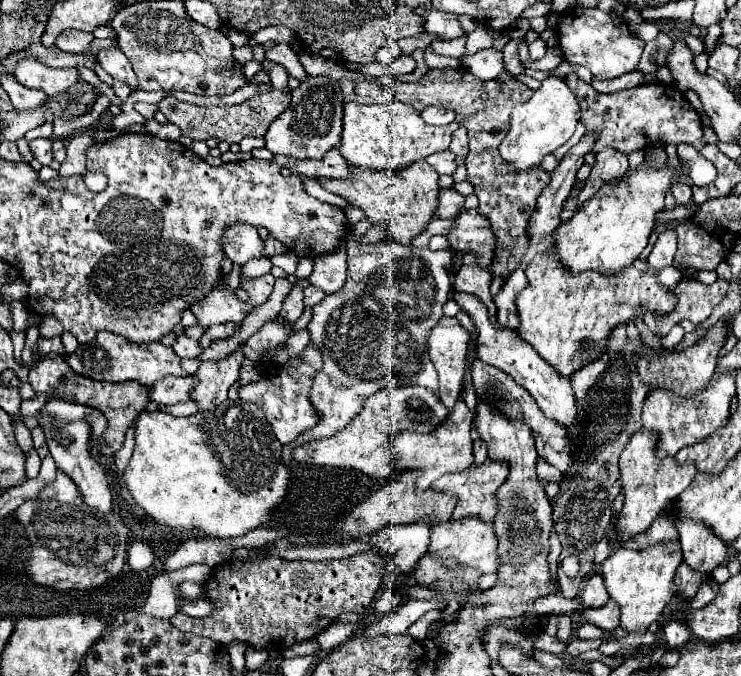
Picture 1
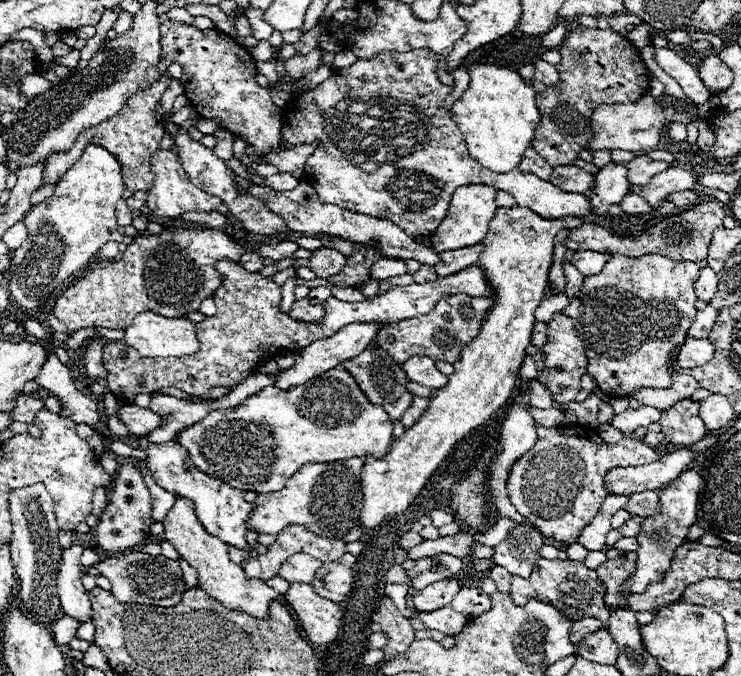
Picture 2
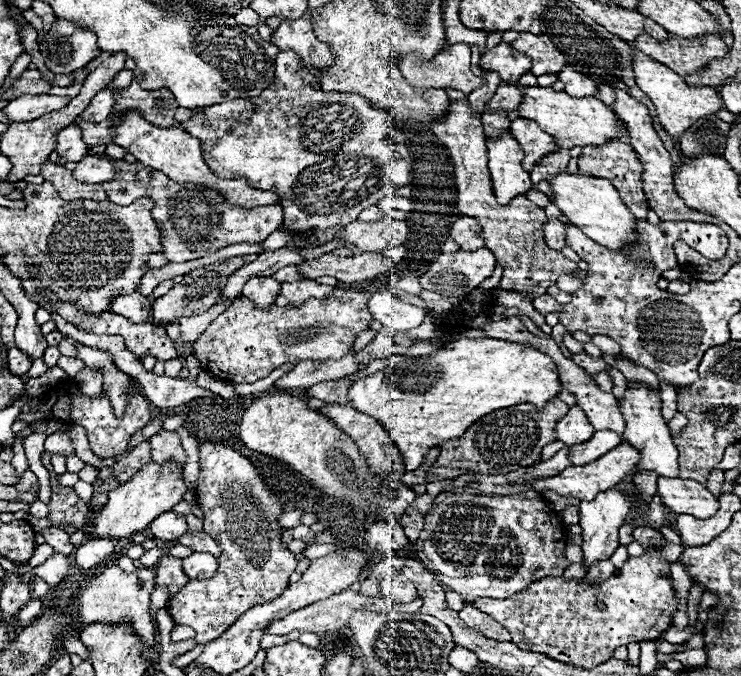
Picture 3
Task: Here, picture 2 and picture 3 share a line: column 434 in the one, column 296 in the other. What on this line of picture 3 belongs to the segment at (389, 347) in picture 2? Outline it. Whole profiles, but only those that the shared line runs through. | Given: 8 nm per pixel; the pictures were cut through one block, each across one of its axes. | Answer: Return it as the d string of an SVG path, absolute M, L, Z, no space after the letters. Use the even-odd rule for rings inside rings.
M334 288L328 298L312 298L298 308L280 308L276 304L258 308L246 296L238 296L194 344L194 356L202 362L204 370L240 384L262 380L286 362L342 358L352 350L356 336L368 330L368 324L374 320L368 310L370 296L372 292L364 290Z

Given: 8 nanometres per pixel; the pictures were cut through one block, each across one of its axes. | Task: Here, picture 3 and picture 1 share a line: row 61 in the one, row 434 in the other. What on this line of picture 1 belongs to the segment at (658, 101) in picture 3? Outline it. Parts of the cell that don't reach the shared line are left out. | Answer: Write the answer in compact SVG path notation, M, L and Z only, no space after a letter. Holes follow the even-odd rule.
M638 430L620 454L618 464L620 464L624 506L614 522L616 536L620 540L630 540L636 534L646 532L654 522L654 518L658 518L662 508L674 502L674 498L678 498L678 494L682 494L682 490L686 490L686 486L690 486L690 482L698 474L694 464L678 464L674 458L666 460L654 458L656 456L654 450L656 450L656 434L652 434L650 430Z

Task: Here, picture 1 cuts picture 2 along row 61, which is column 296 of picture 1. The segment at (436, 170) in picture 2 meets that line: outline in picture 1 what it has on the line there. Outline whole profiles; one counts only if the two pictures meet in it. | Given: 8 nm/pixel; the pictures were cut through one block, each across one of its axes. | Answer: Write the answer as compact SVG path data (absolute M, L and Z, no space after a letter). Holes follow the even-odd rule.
M308 346L302 352L302 356L292 358L290 362L286 362L284 365L271 363L265 367L260 382L246 384L246 386L238 388L238 398L246 400L246 402L254 402L258 408L262 408L262 412L268 418L276 438L282 444L290 444L296 440L298 434L302 434L304 430L312 428L318 422L316 410L312 408L312 404L308 400L308 392L312 386L312 376L320 366L322 366L320 350L314 346Z

